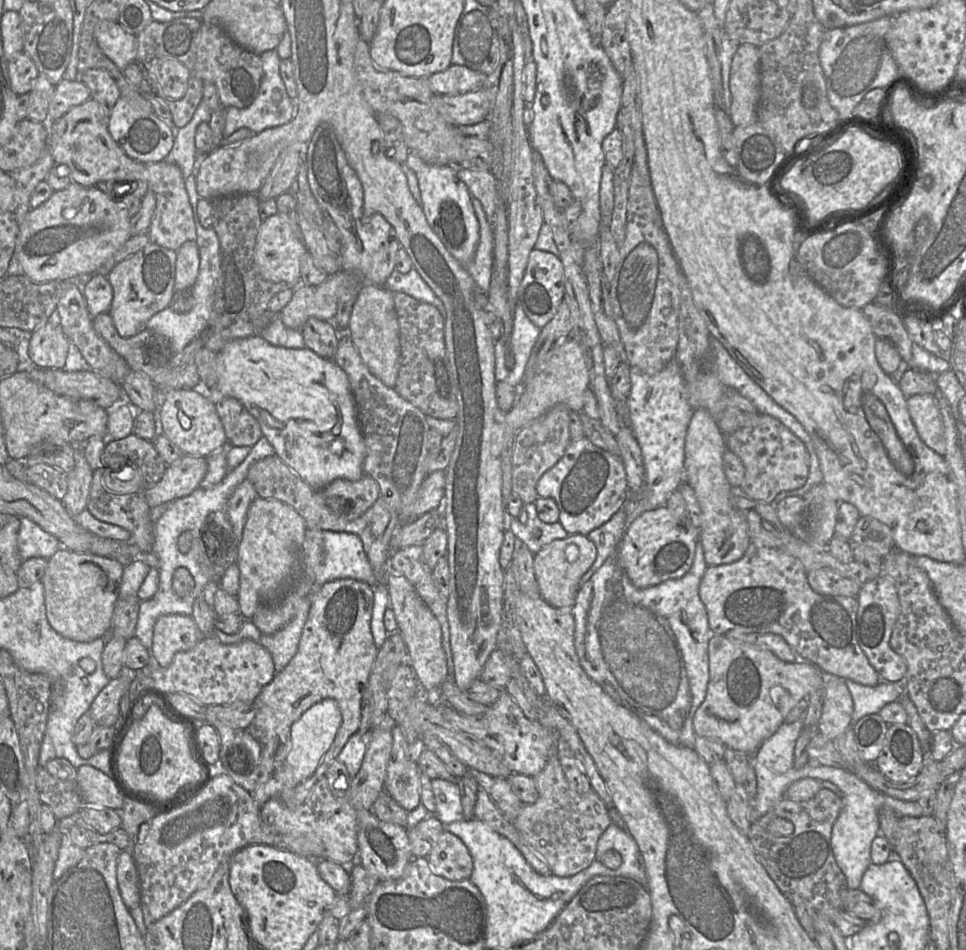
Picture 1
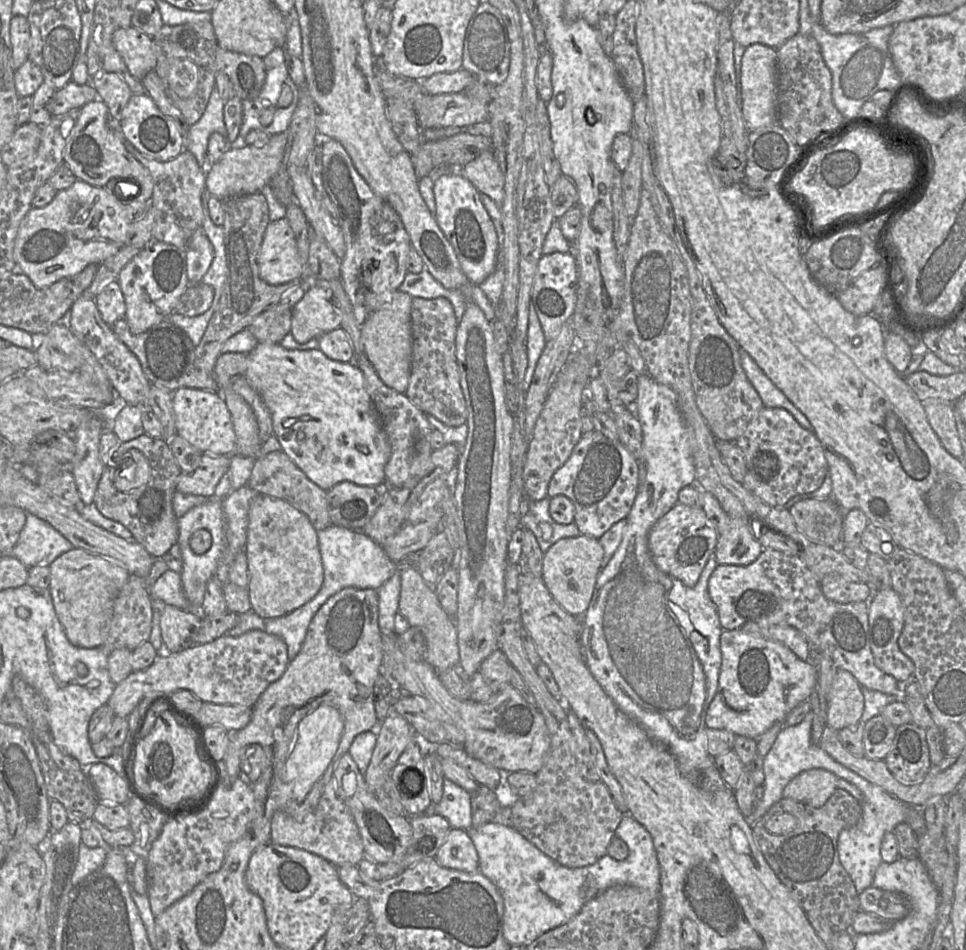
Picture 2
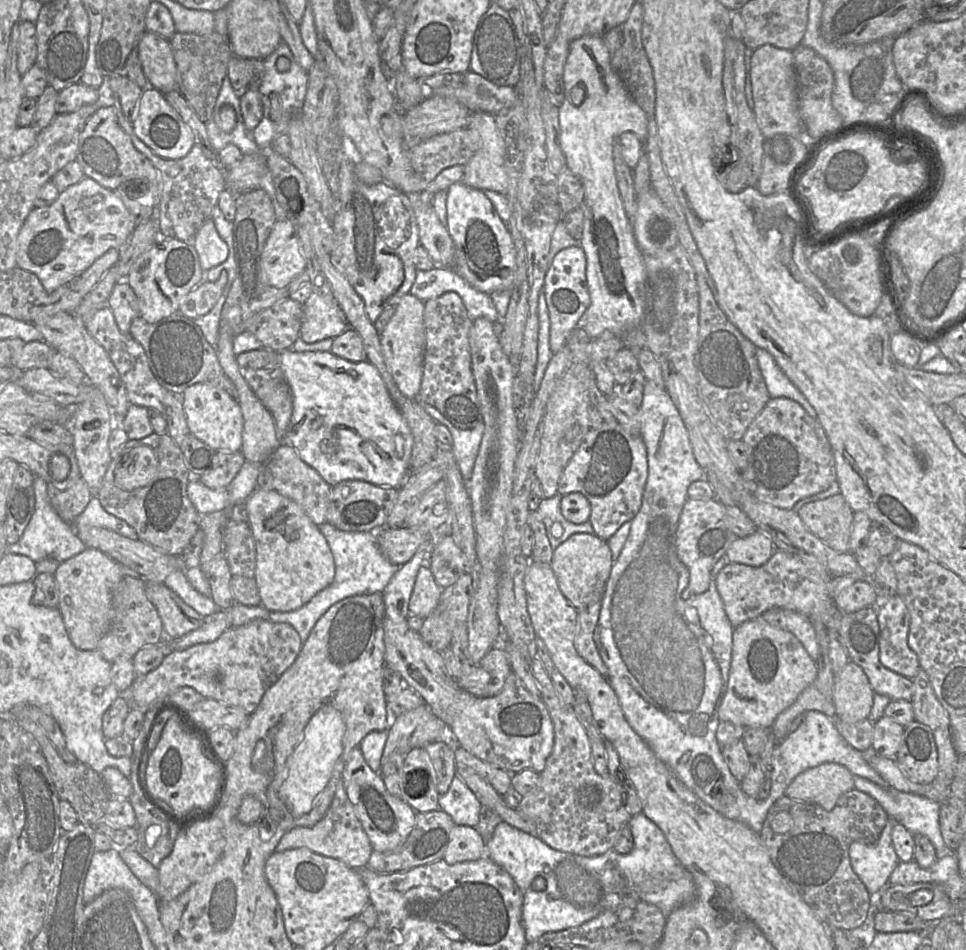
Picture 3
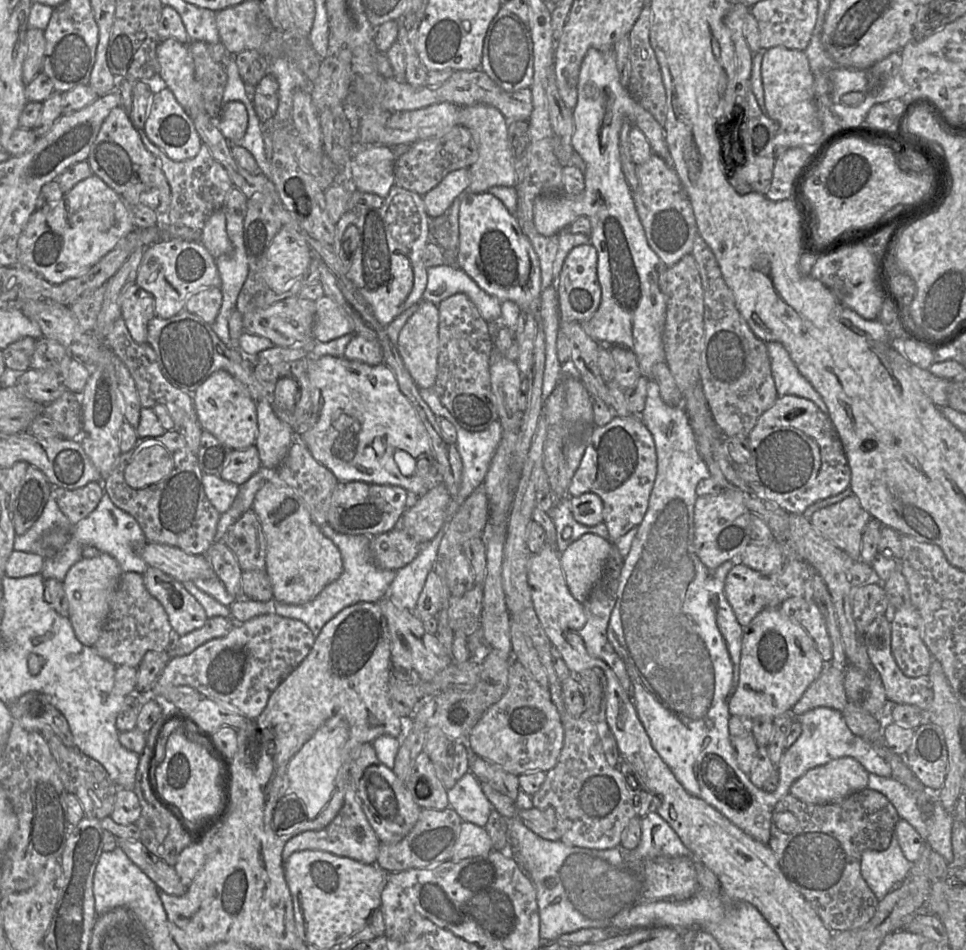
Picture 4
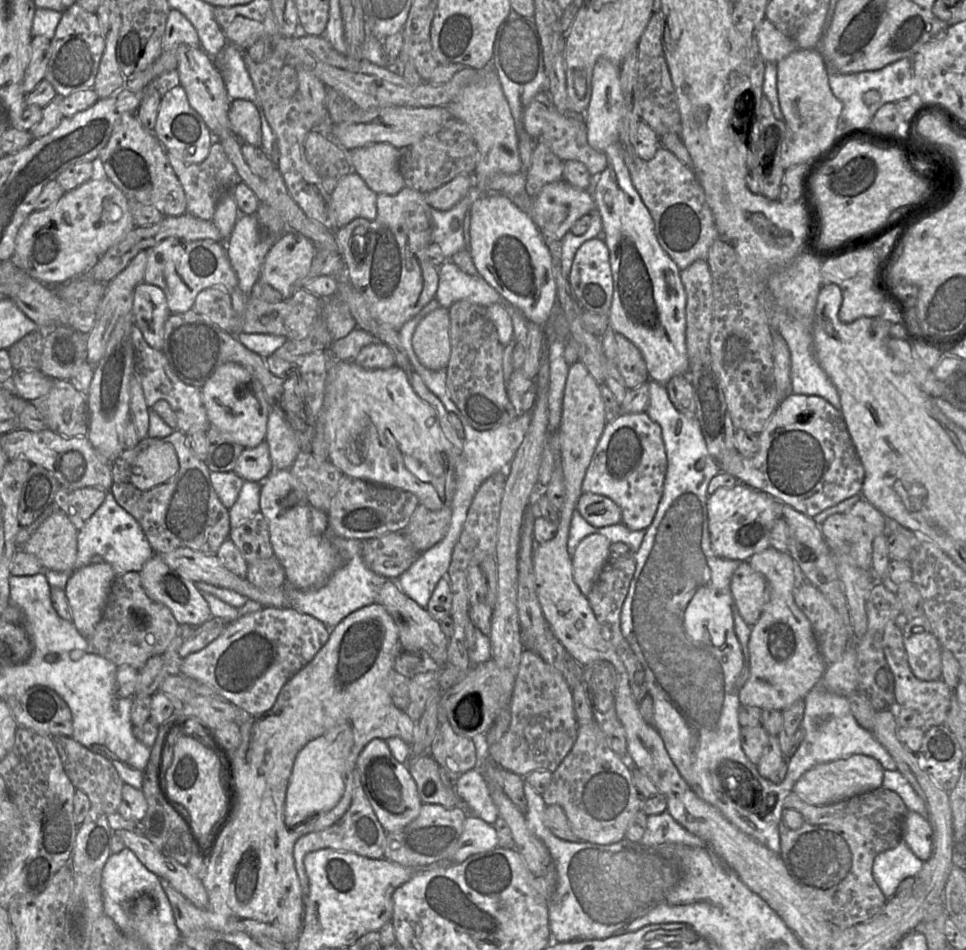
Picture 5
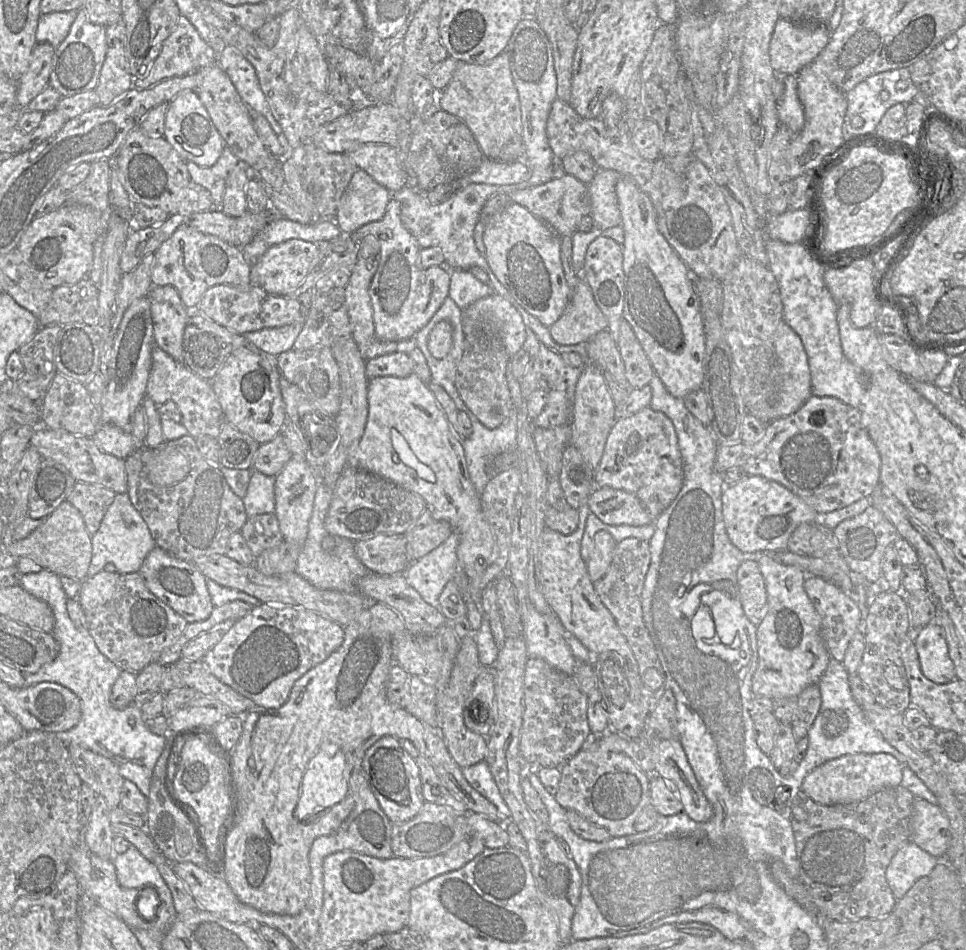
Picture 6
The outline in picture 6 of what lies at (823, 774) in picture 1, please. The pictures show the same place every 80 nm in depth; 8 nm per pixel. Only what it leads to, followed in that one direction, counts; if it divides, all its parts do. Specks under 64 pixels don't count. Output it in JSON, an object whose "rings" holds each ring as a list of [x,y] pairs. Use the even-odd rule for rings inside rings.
{"rings":[[[915,843],[905,844],[886,869],[886,880],[897,900],[902,899],[920,878],[929,875],[939,862]]]}

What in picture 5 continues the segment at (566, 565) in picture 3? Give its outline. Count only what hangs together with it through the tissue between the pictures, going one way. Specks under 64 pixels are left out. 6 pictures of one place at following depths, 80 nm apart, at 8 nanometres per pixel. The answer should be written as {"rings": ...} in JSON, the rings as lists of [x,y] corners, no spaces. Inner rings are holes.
{"rings":[[[601,534],[585,537],[571,555],[573,580],[587,596],[607,560],[611,542]]]}

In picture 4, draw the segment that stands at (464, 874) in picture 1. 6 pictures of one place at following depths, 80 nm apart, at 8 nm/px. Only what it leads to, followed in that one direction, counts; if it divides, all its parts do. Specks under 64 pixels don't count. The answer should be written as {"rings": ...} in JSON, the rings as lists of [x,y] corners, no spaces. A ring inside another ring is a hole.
{"rings":[[[462,821],[450,861],[460,862],[467,858],[481,856],[490,852],[491,849],[491,839],[484,827]]]}

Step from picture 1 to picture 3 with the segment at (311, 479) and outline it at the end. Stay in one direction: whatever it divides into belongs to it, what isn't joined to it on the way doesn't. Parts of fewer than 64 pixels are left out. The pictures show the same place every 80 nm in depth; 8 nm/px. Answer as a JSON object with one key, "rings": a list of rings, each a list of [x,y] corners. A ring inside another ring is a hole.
{"rings":[[[289,349],[280,351],[278,367],[293,399],[292,416],[282,443],[295,448],[300,458],[331,486],[347,480],[392,488],[400,488],[406,483],[412,472],[409,462],[414,438],[375,365],[368,361],[352,362],[331,352]]]}

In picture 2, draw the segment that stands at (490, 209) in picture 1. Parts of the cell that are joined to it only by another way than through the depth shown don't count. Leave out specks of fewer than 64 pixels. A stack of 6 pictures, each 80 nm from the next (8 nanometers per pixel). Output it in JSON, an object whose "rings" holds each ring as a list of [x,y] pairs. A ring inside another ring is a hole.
{"rings":[[[492,149],[481,153],[477,158],[462,166],[459,173],[479,191],[497,204],[504,197],[504,181]]]}

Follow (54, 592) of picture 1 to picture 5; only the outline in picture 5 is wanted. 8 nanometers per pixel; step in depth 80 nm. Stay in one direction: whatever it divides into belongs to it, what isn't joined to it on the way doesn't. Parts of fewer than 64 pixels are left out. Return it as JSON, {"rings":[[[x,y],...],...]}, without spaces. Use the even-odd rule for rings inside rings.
{"rings":[[[105,561],[72,571],[64,592],[72,612],[71,622],[83,637],[88,639],[94,633],[116,577]]]}

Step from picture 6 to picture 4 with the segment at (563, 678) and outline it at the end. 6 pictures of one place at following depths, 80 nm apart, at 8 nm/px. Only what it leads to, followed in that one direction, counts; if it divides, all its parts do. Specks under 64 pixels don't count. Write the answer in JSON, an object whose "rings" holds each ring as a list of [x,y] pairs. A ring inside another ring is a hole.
{"rings":[[[511,658],[506,692],[487,709],[465,742],[471,753],[519,776],[531,771],[548,772],[555,766],[563,747],[564,730],[548,687],[541,685],[521,663]]]}

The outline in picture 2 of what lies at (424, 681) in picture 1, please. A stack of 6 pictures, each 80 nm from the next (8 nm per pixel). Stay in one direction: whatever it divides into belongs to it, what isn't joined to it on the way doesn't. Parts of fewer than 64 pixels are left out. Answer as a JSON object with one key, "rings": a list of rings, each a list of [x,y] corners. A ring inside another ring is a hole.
{"rings":[[[399,567],[401,589],[398,614],[404,617],[410,627],[417,627],[422,632],[426,649],[422,660],[430,664],[438,674],[459,663],[457,628],[453,618],[449,617],[439,604],[434,587],[424,581],[415,567]]]}

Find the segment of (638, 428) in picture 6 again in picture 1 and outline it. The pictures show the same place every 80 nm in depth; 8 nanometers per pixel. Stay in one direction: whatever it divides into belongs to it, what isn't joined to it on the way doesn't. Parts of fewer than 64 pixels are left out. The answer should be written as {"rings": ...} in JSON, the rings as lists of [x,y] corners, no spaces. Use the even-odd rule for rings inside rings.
{"rings":[[[583,439],[571,442],[563,457],[539,479],[539,498],[553,499],[559,509],[558,522],[569,535],[587,535],[606,523],[627,500],[627,478],[621,458]]]}

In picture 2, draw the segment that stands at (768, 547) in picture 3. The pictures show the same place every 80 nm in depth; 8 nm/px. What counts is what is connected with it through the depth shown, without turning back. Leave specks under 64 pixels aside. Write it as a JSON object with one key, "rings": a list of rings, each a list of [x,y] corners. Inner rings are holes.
{"rings":[[[729,517],[725,529],[718,534],[713,556],[718,565],[749,565],[763,549],[743,519]]]}

